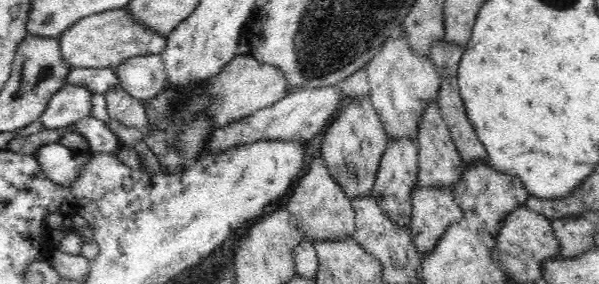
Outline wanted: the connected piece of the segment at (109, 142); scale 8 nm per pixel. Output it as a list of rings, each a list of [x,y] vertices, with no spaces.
[[[89,116],[70,125],[72,131],[87,140],[88,152],[112,153],[118,147],[118,137],[110,131],[104,121]]]

